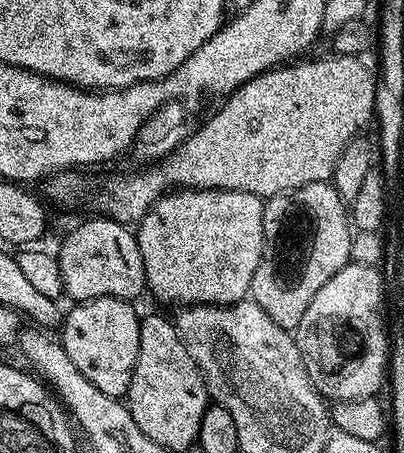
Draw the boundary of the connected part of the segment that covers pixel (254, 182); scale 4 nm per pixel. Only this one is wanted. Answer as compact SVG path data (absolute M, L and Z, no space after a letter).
M336 56L332 60L308 60L303 62L292 62L287 66L273 68L271 72L264 72L260 76L254 77L250 82L246 82L241 88L236 89L231 96L223 101L224 104L200 129L193 131L167 156L163 157L159 162L149 163L148 168L144 168L141 172L136 172L131 176L130 173L124 172L121 176L108 176L100 184L100 189L92 196L92 204L97 208L97 213L103 214L105 217L117 220L119 224L135 225L139 220L147 214L149 208L165 195L169 190L180 189L187 190L189 188L221 188L222 190L238 190L239 192L249 192L261 198L269 196L278 196L281 192L293 192L295 188L301 188L307 184L314 182L322 182L323 180L331 181L334 174L334 166L338 162L338 158L342 158L342 154L346 150L346 146L351 140L355 140L361 135L364 127L371 125L374 120L374 90L376 89L376 76L363 64L363 59L354 56Z

